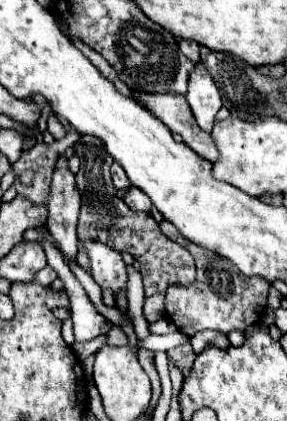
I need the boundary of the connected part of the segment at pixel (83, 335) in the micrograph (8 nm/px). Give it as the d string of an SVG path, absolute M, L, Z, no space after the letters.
M39 239L39 243L45 249L47 265L53 267L57 277L65 283L65 293L69 295L69 301L71 301L69 307L73 311L75 341L91 341L91 339L99 337L101 333L107 333L113 325L93 307L93 303L89 301L85 289L81 287L77 277L71 273L69 265L65 263L59 249L55 245L51 245L47 239Z

